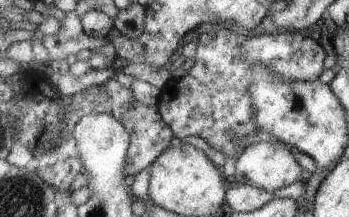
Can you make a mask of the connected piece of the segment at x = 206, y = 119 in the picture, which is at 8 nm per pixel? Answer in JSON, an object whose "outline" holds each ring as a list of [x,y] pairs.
{"outline":[[[217,23],[214,30],[208,30],[197,38],[197,49],[194,66],[183,76],[174,76],[162,89],[157,103],[162,118],[173,130],[175,141],[187,136],[198,136],[214,150],[221,152],[237,161],[244,150],[250,146],[242,140],[257,133],[262,128],[256,124],[255,107],[252,106],[252,96],[248,94],[248,84],[252,84],[250,67],[254,62],[264,62],[264,66],[272,72],[284,75],[284,78],[301,81],[320,81],[324,72],[326,52],[322,46],[303,31],[288,31],[280,29],[277,34],[263,36],[243,36],[242,31],[231,24]]]}

